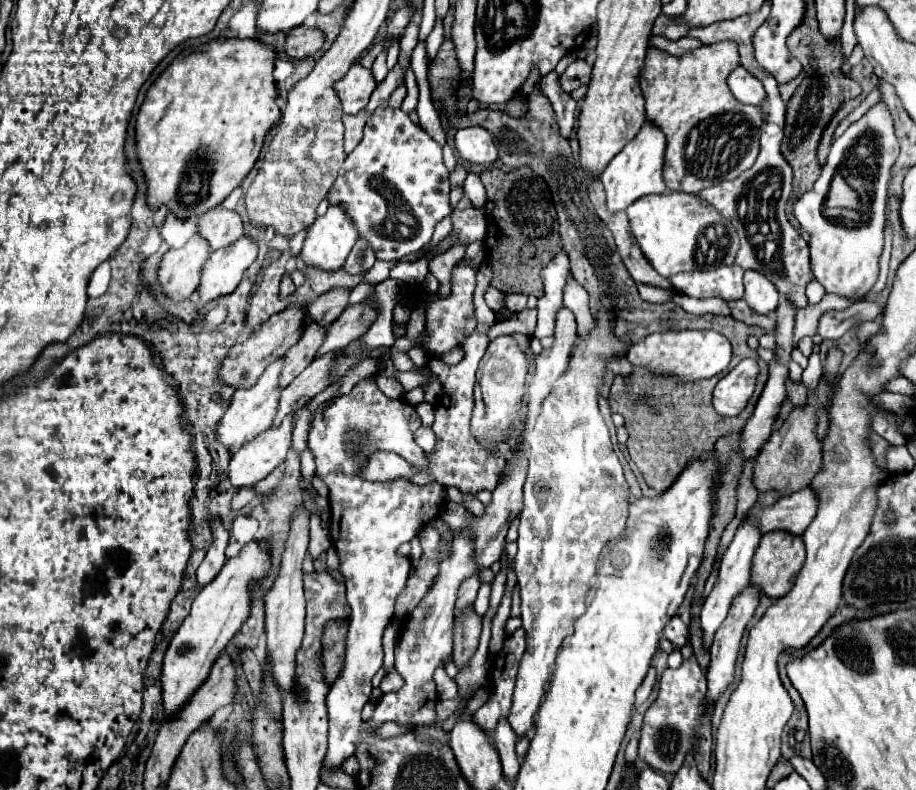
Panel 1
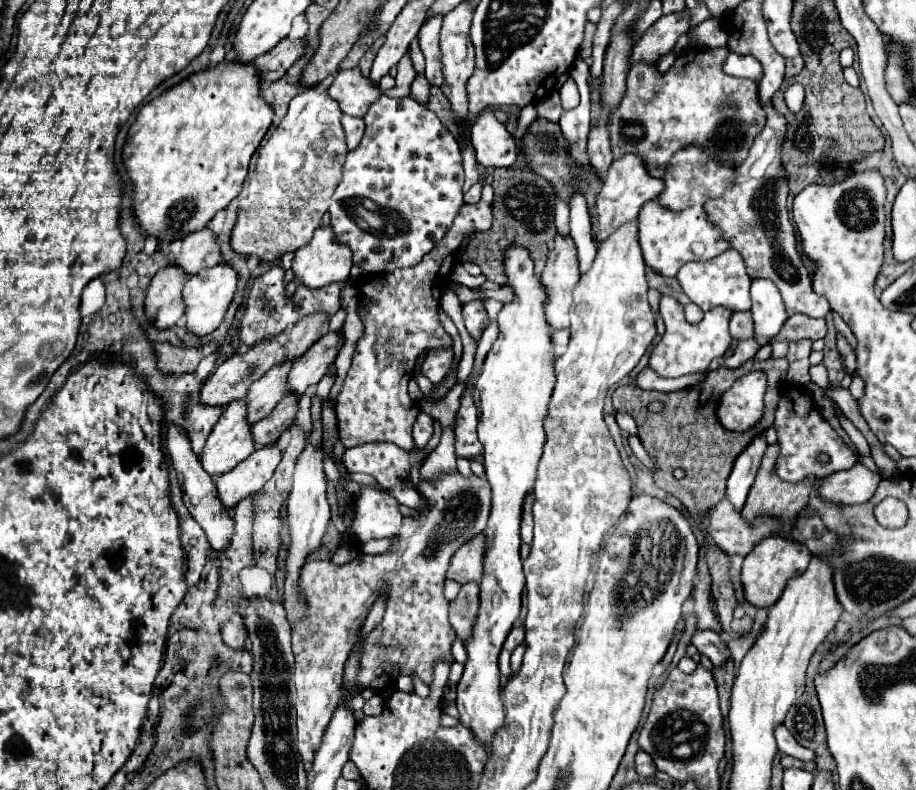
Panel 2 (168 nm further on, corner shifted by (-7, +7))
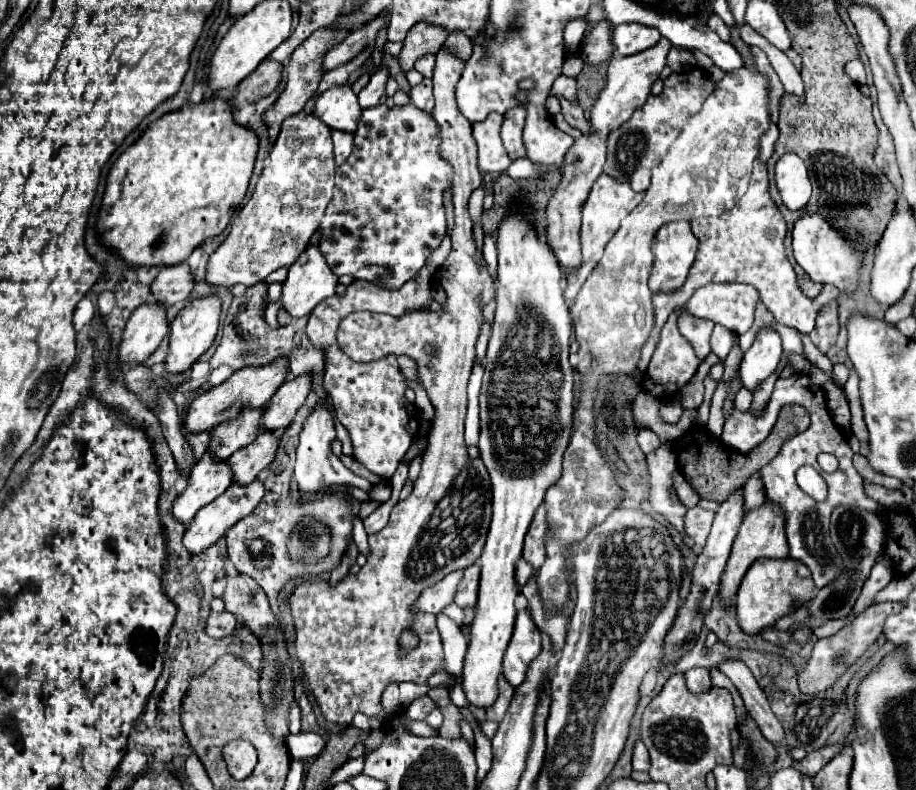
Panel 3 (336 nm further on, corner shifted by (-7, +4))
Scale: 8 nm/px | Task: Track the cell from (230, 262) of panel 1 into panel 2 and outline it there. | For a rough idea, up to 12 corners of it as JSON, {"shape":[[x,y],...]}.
{"shape":[[225,261],[189,277],[187,329],[213,333],[233,301],[237,269]]}

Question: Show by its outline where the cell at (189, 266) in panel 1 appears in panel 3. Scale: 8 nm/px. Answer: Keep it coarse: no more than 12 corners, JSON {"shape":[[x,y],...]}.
{"shape":[[141,304],[127,320],[117,366],[145,360],[167,336],[161,304]]}

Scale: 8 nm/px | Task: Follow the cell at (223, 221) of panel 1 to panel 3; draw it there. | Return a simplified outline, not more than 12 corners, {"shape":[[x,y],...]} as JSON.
{"shape":[[187,264],[161,268],[151,300],[169,308],[191,294]]}

